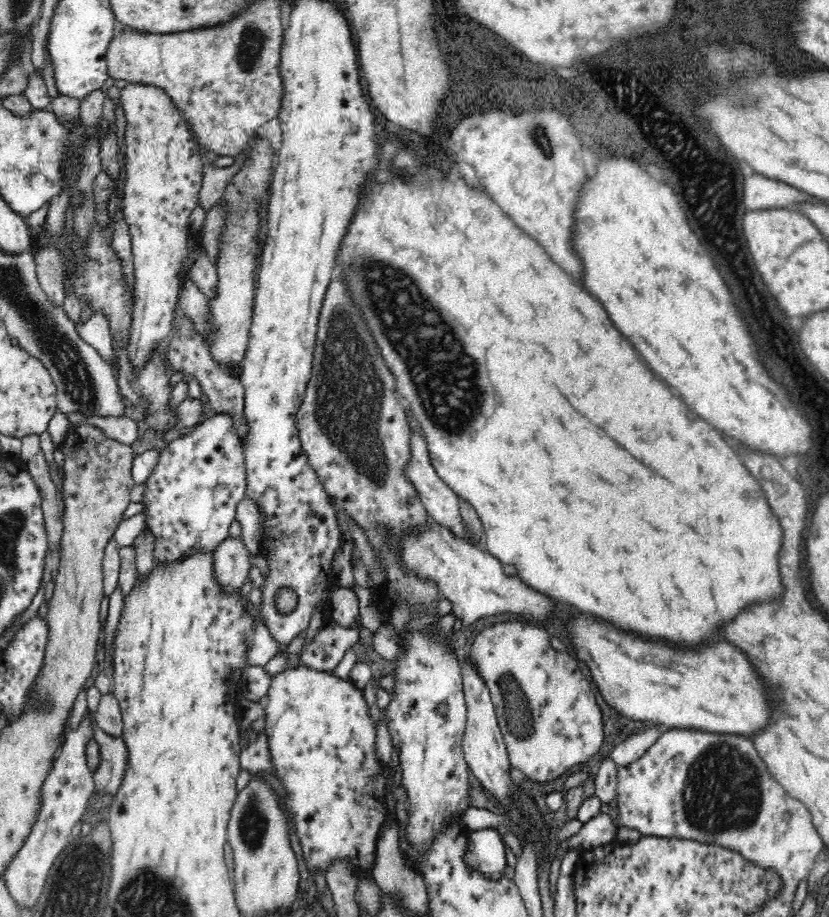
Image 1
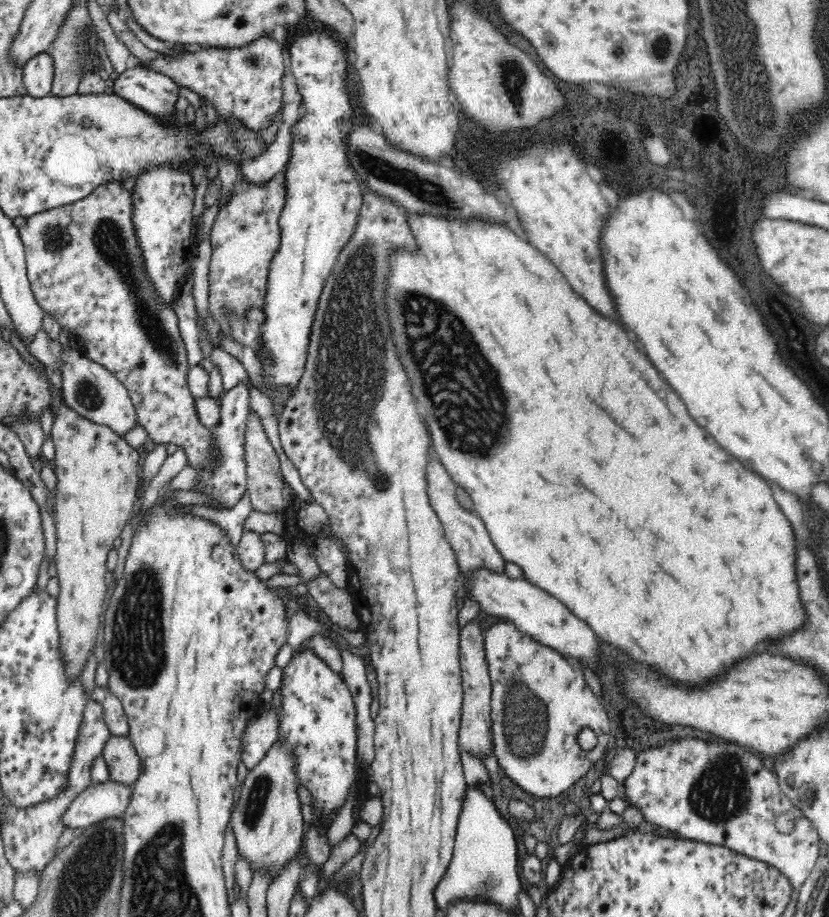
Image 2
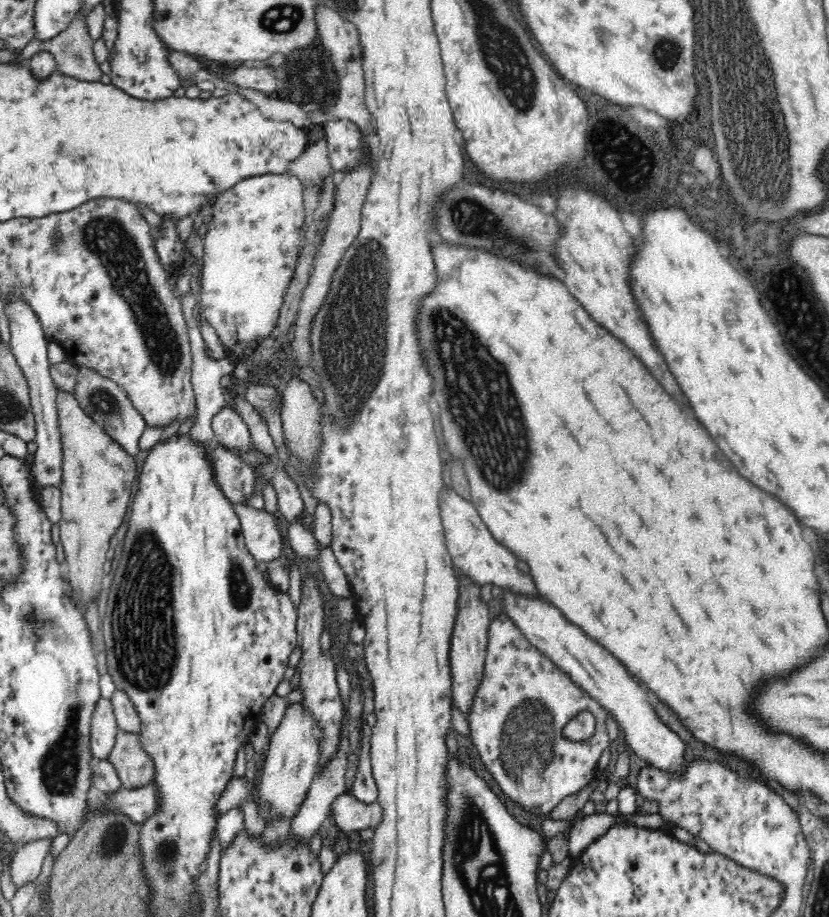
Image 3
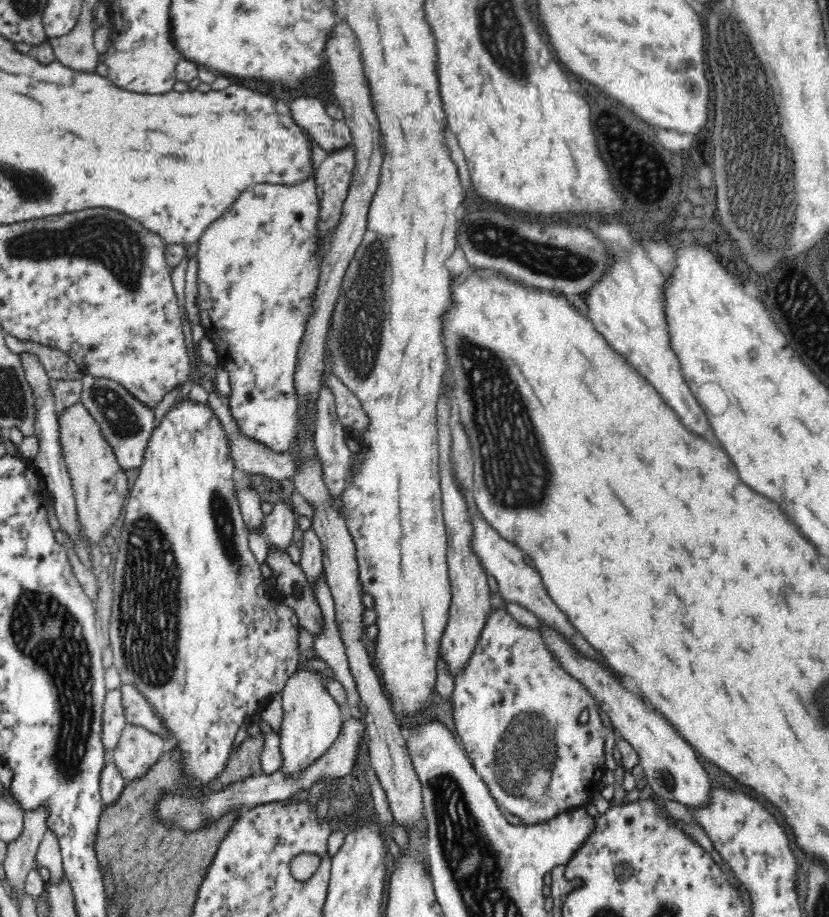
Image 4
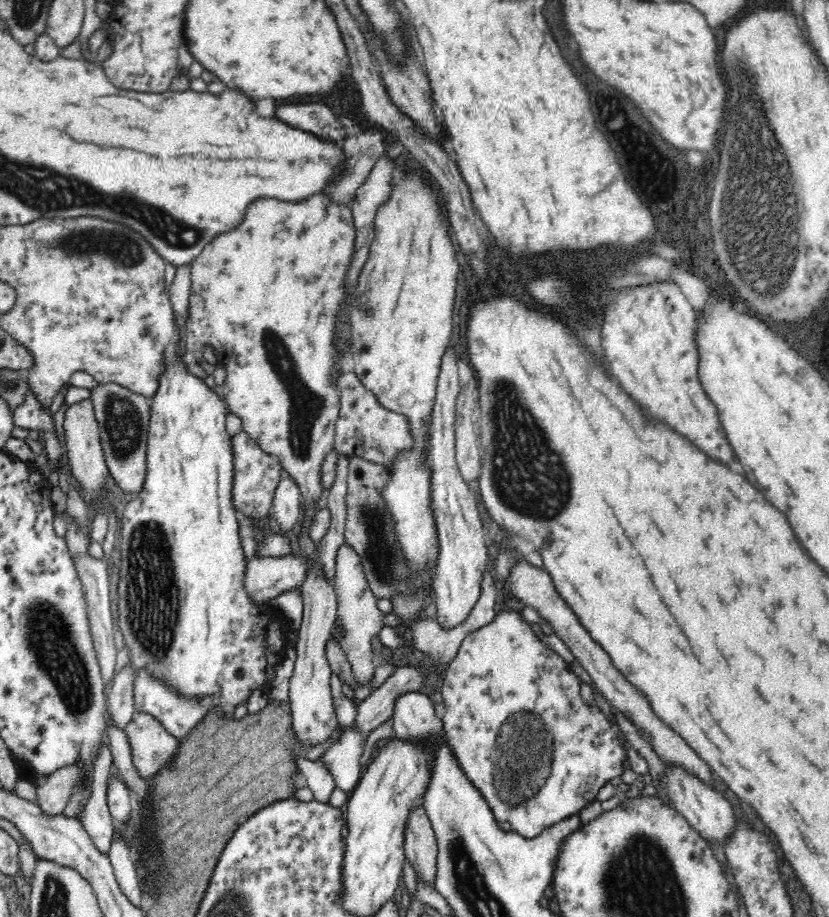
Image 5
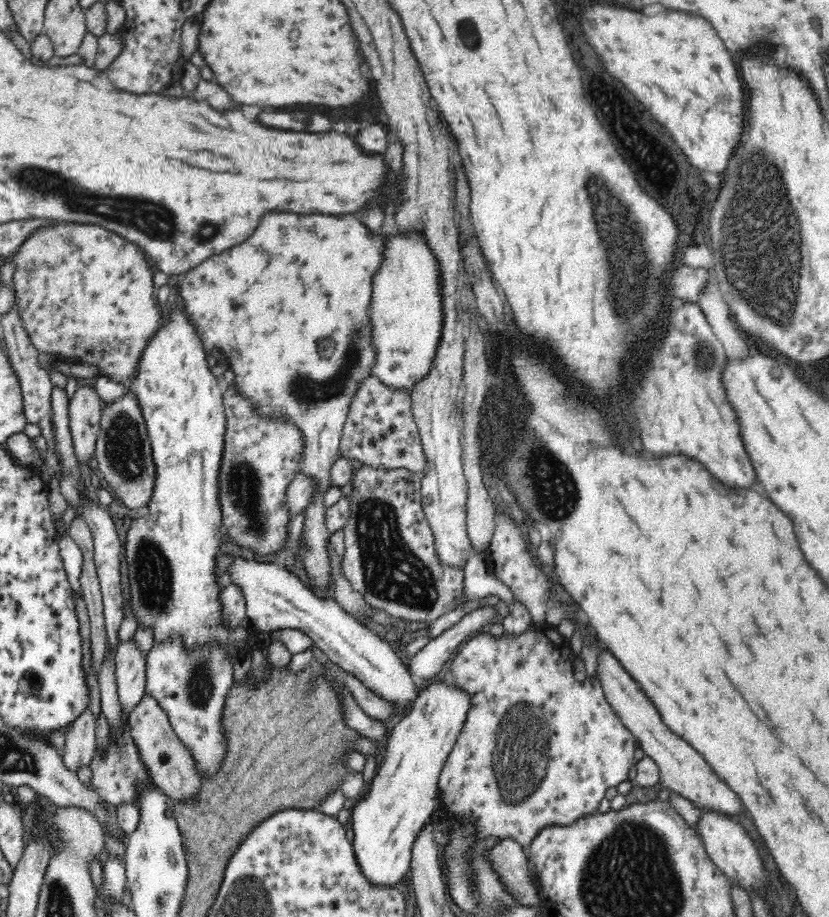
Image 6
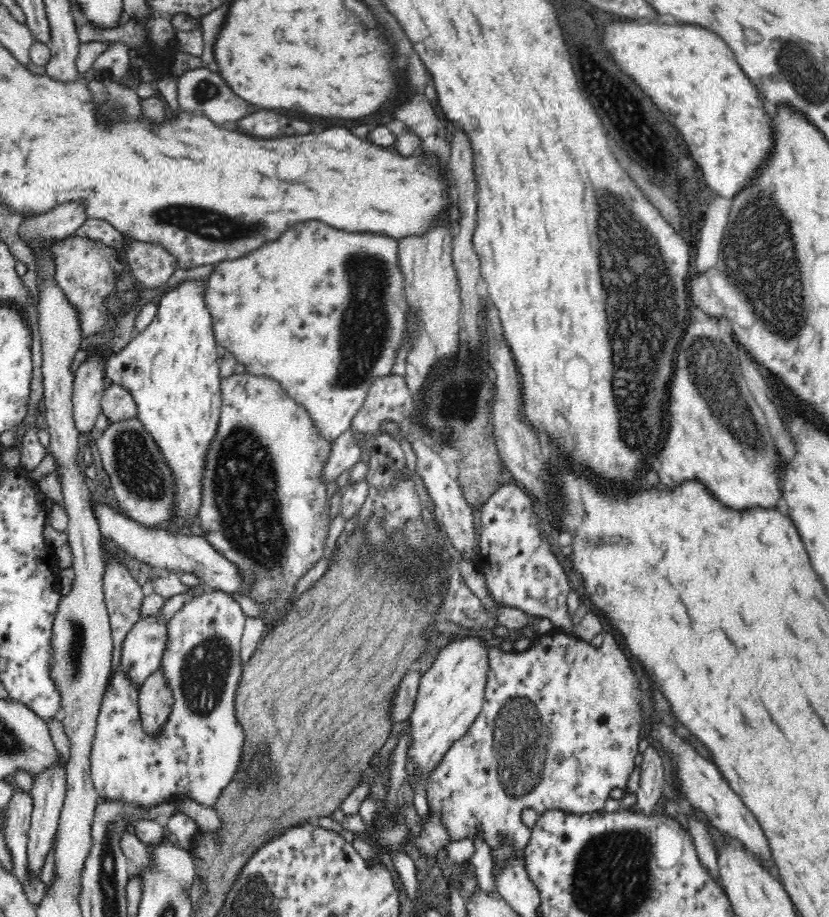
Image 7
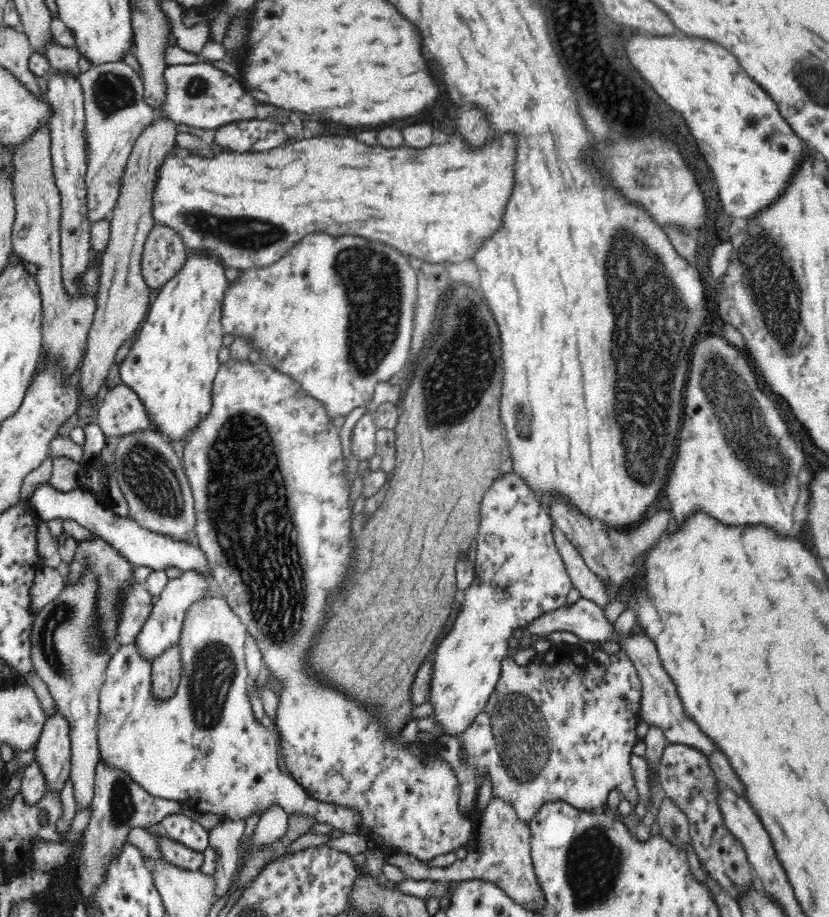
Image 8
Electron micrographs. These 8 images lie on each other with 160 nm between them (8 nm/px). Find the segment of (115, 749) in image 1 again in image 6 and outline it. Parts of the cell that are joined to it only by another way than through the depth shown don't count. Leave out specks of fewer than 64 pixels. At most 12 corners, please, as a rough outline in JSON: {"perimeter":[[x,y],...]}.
{"perimeter":[[158,701],[127,716],[152,783],[173,801],[201,784],[192,753]]}

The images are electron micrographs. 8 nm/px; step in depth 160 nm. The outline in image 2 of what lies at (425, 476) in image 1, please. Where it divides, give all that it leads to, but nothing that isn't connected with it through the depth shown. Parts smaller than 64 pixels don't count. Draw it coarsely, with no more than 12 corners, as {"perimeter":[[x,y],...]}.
{"perimeter":[[438,459],[426,462],[426,492],[459,568],[504,572],[482,519],[464,510]]}

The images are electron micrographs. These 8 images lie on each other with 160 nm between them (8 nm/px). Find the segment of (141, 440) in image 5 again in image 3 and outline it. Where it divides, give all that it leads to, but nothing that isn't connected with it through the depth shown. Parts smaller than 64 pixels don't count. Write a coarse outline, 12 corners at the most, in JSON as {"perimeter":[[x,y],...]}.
{"perimeter":[[78,365],[72,394],[130,456],[146,428],[127,393]]}

